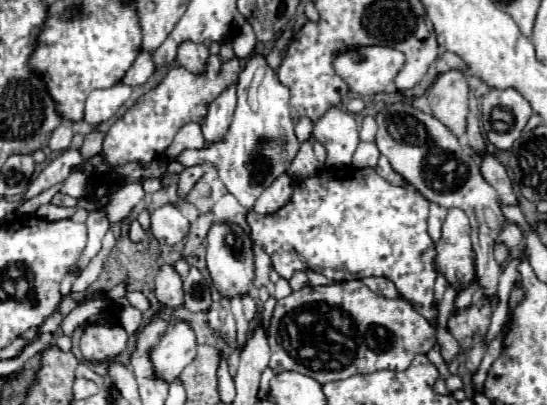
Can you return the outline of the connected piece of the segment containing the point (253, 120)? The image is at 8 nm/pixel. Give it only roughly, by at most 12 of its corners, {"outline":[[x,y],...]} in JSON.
{"outline":[[263,56],[237,80],[225,142],[183,150],[213,162],[251,210],[299,152],[289,90]]}

